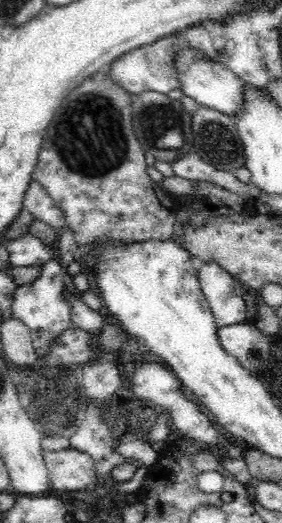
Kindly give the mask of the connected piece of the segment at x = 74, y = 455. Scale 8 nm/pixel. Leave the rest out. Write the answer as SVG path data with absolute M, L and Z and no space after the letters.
M42 448L45 464L48 468L50 487L57 490L84 490L89 485L105 485L97 479L93 457L77 449L53 452Z

